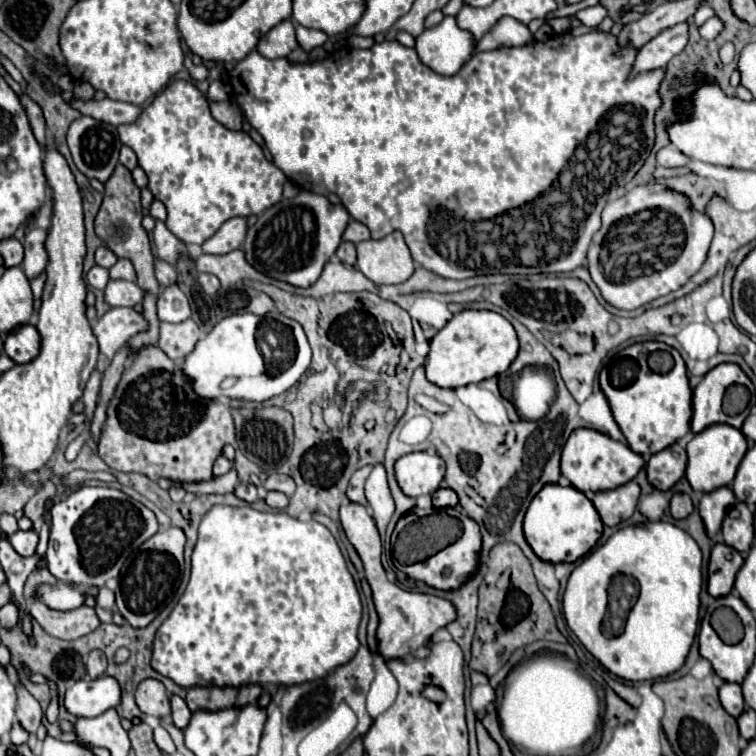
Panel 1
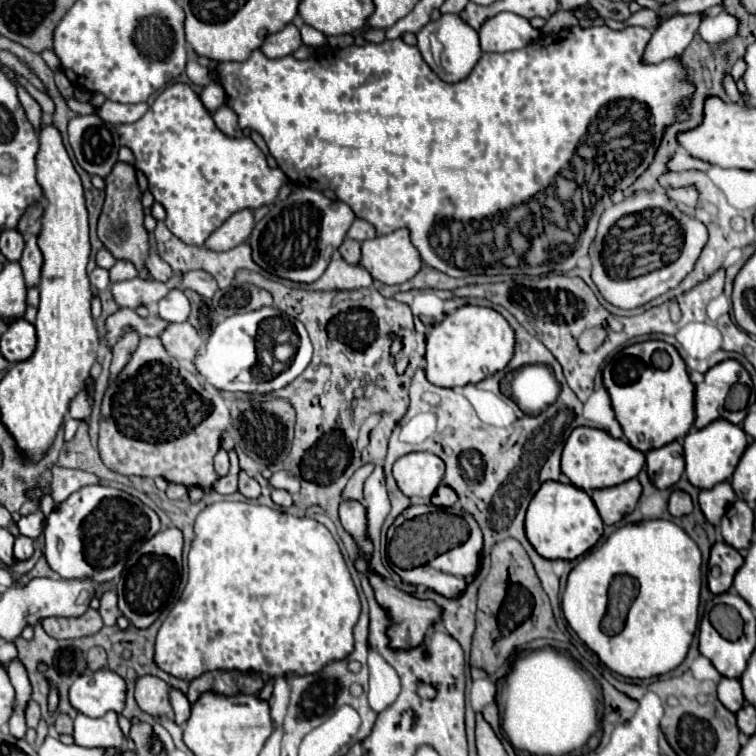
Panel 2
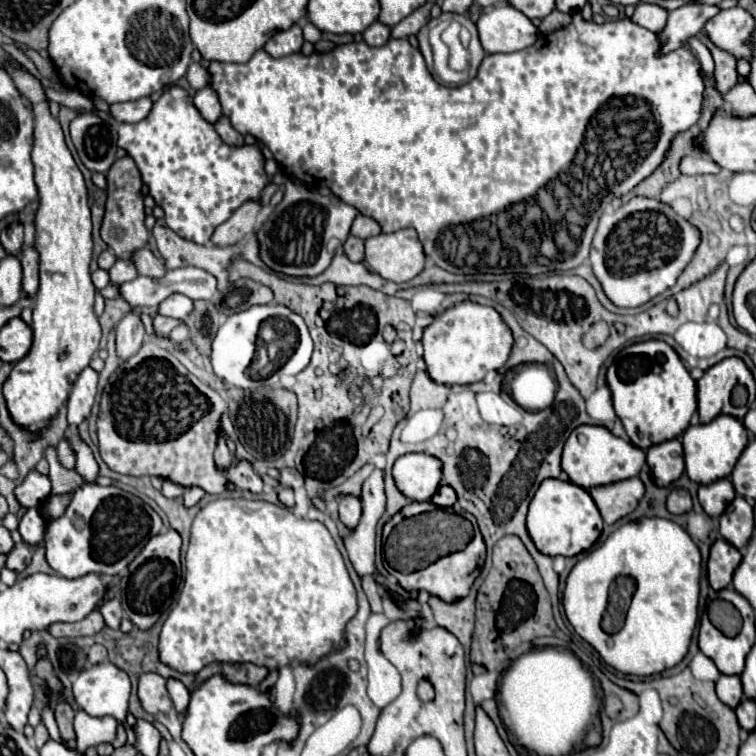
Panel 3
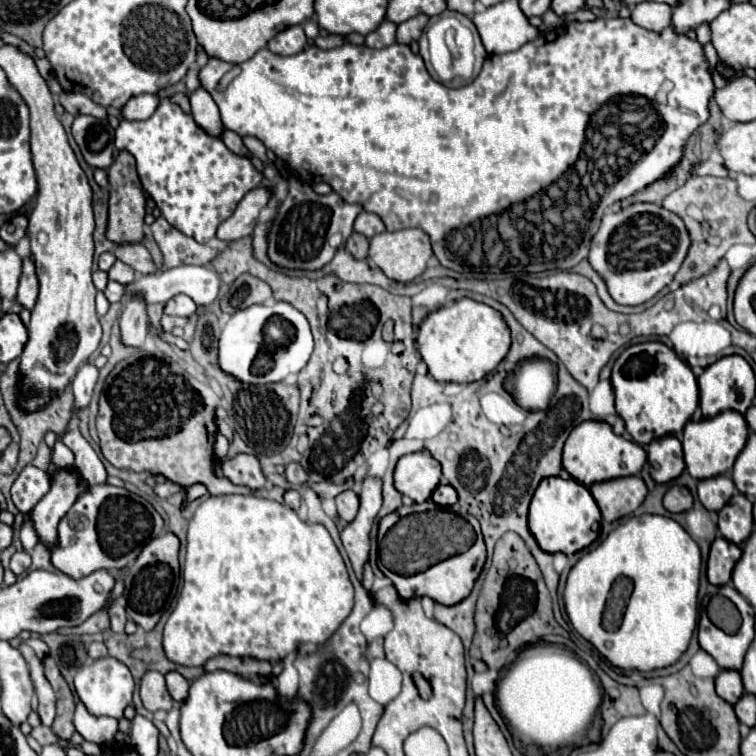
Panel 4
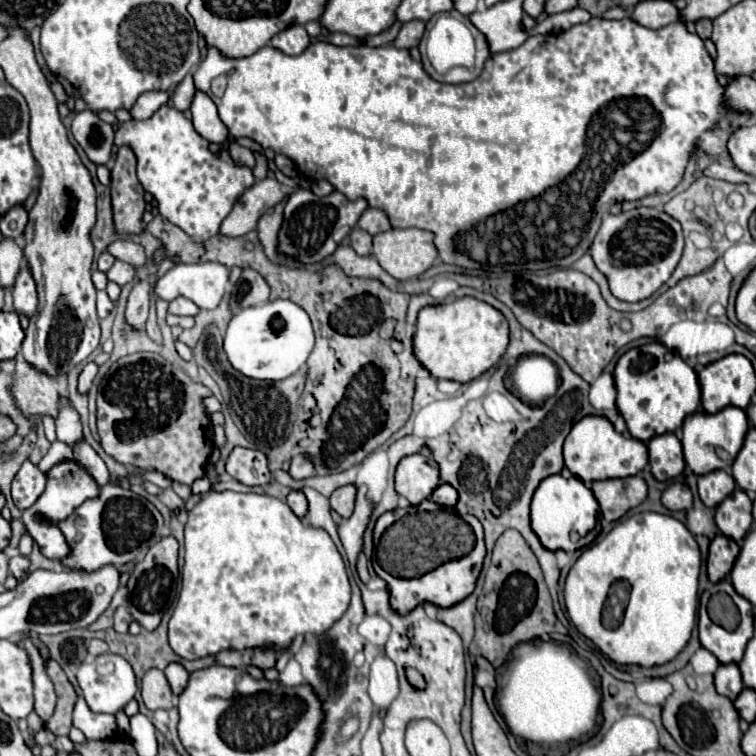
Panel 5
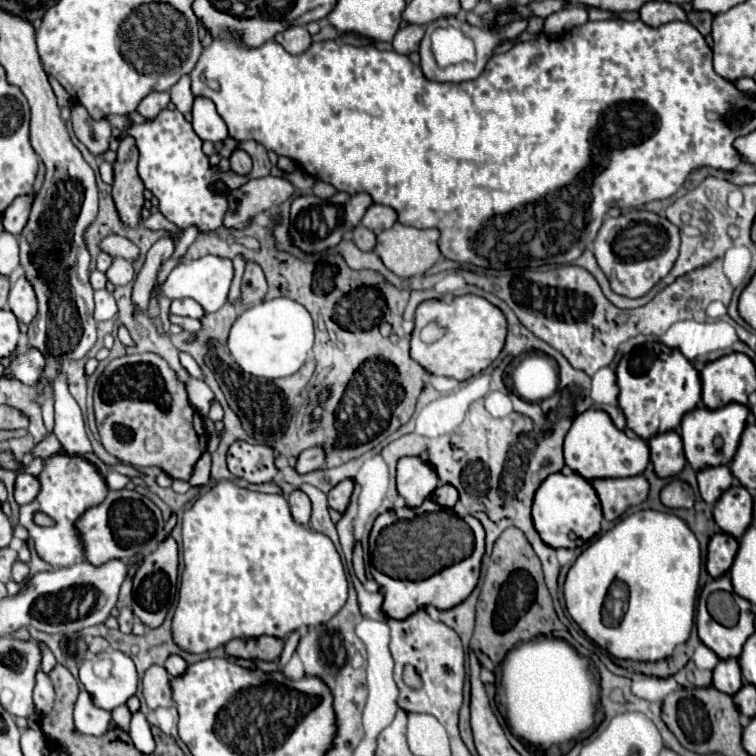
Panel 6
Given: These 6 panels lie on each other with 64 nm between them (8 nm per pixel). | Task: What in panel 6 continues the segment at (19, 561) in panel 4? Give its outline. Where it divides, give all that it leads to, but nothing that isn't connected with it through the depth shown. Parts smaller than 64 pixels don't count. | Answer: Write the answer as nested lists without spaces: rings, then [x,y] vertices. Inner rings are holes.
[[[16,560],[14,566],[12,566],[12,580],[22,584],[28,580],[28,564],[22,562],[22,560]]]

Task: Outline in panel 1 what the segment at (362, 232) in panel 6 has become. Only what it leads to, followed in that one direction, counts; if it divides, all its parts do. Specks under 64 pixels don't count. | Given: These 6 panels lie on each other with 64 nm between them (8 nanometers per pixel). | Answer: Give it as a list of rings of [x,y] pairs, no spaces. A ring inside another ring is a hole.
[[[342,242],[342,244],[338,246],[338,250],[336,250],[336,256],[338,256],[344,264],[352,266],[352,264],[356,262],[356,248],[354,248],[354,244],[352,244],[352,242]]]

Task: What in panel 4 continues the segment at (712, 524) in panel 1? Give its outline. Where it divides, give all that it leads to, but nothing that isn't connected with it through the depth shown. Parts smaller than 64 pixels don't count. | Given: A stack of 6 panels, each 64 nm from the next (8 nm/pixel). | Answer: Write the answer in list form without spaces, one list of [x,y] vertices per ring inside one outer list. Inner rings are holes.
[[[724,474],[698,482],[698,498],[710,512],[718,512],[720,508],[724,508],[724,504],[728,504],[728,500],[734,496],[734,490],[736,486]]]

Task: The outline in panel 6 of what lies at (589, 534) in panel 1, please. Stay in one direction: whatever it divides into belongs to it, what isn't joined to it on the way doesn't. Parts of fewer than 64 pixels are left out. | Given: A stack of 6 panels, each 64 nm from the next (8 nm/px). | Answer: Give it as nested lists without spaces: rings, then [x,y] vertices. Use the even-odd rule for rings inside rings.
[[[556,472],[550,474],[536,490],[532,504],[532,520],[544,544],[552,548],[576,548],[586,544],[600,532],[600,522],[602,522],[600,500],[590,482],[584,480],[582,476],[576,474],[564,476]]]

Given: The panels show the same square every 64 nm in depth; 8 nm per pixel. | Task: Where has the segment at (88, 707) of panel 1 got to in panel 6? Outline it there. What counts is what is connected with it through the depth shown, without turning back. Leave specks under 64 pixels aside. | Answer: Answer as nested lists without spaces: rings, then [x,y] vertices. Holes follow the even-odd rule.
[[[106,650],[84,660],[80,682],[92,696],[94,706],[114,710],[136,694],[138,674],[130,656],[118,650]]]

